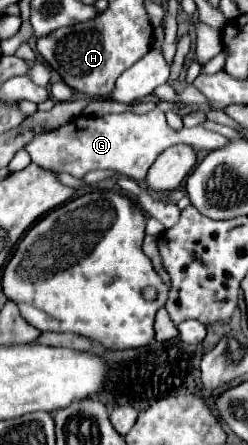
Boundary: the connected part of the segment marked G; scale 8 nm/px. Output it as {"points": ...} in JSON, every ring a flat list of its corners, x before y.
{"points":[[154,109,146,115,122,113,122,115,104,115,104,117,78,117,58,129,36,135,26,145,26,151,30,154,32,162,40,167,47,170,62,170,76,179,82,179,94,169,110,169,134,181,144,181,156,157,166,147,178,143,186,143,194,149,214,151,226,147,228,139,208,129,202,129,200,125,192,129,182,127,180,131,174,131,168,127,164,113,160,109]]}

